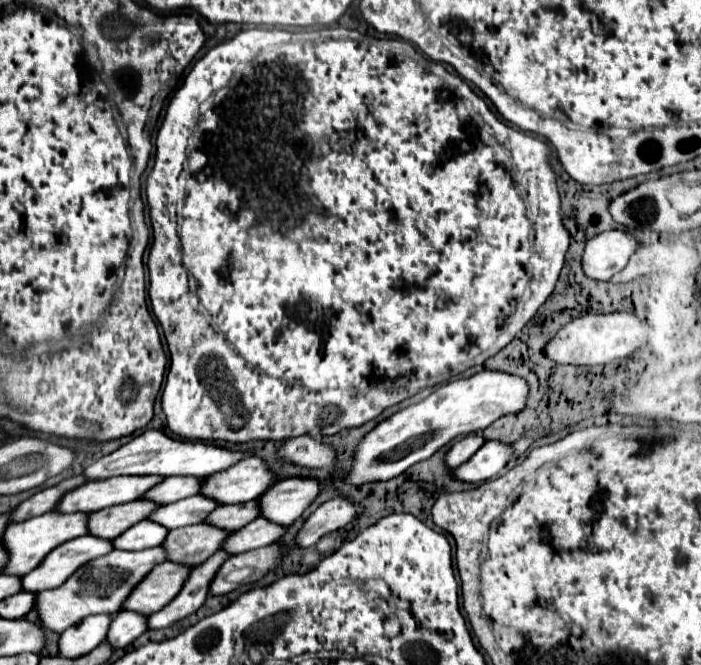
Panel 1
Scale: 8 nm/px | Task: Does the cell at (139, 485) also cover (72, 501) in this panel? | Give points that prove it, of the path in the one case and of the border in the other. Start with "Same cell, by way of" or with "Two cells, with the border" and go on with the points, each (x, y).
Same cell, by way of (73, 500)

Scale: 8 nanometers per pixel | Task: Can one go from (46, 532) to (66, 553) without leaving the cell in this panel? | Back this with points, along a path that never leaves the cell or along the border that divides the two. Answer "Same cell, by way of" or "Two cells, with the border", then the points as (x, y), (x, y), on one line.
Two cells, with the border (29, 572), (35, 570), (43, 562), (44, 557), (47, 557), (48, 553), (55, 550), (57, 546), (69, 540), (79, 538), (79, 536), (89, 535)

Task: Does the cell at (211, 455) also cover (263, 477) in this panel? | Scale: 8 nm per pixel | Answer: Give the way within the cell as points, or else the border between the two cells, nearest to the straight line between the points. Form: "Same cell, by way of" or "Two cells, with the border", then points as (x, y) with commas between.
Two cells, with the border (205, 477), (211, 476), (212, 473), (223, 472), (224, 469), (229, 469), (232, 465), (238, 464), (238, 461), (245, 460), (245, 458), (256, 455)

